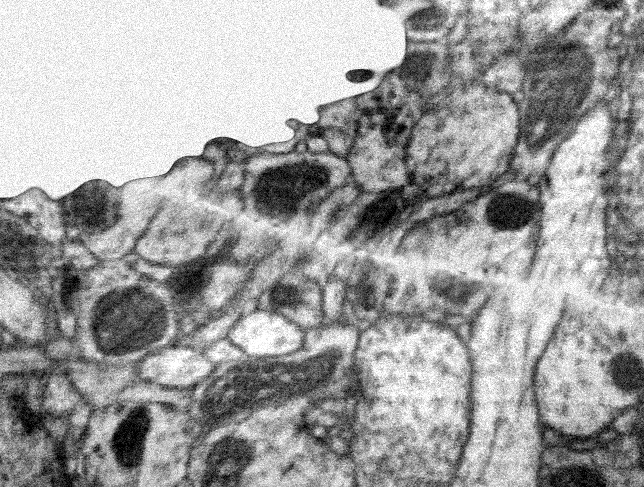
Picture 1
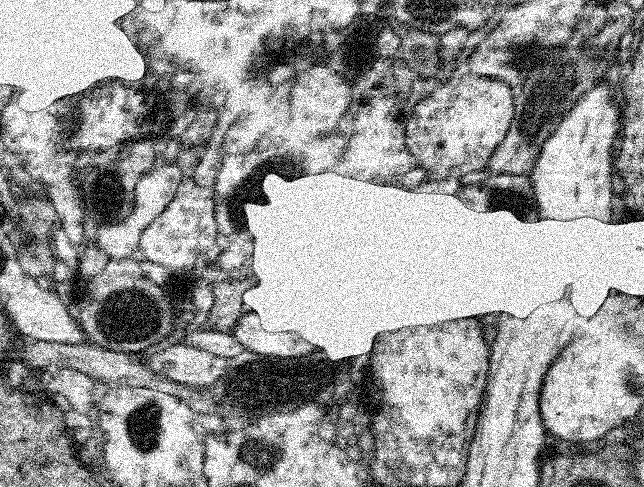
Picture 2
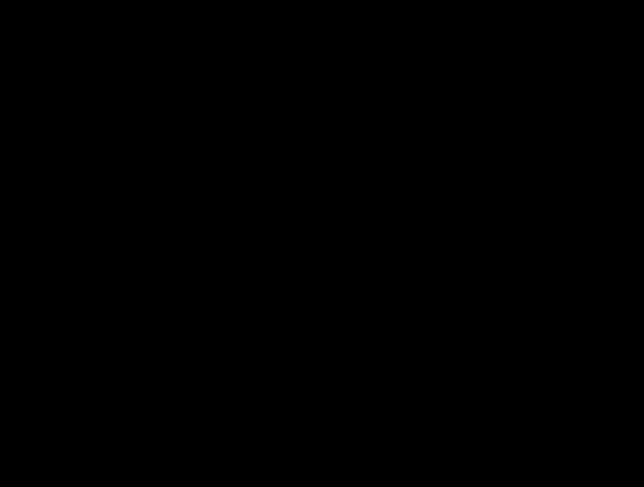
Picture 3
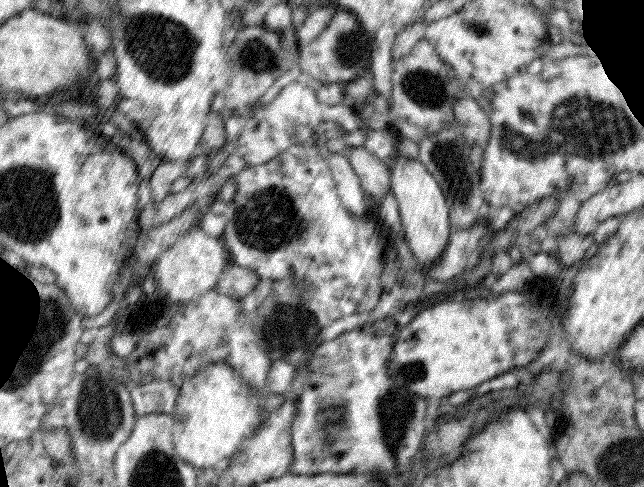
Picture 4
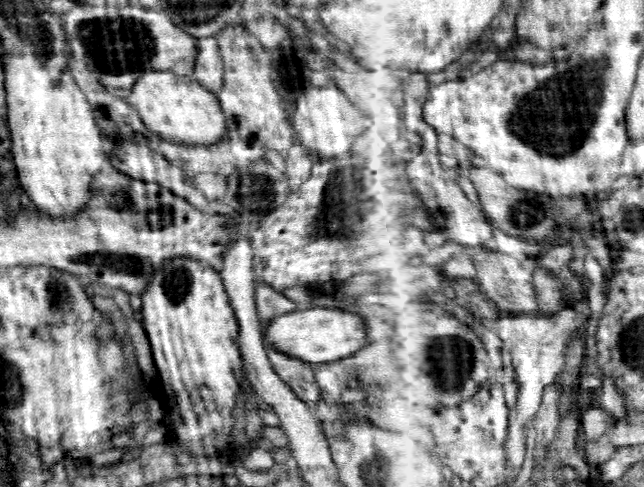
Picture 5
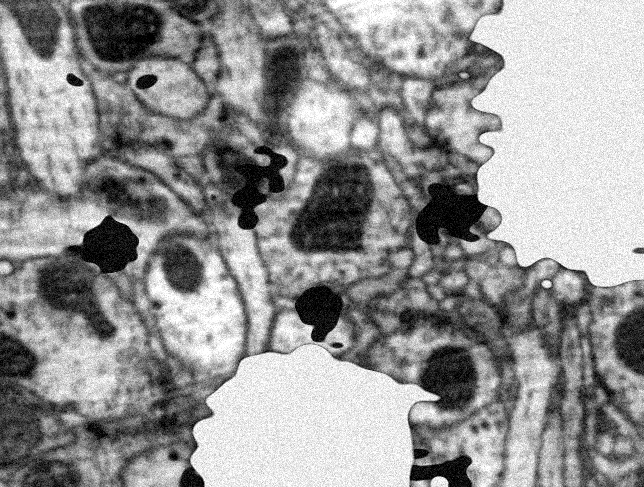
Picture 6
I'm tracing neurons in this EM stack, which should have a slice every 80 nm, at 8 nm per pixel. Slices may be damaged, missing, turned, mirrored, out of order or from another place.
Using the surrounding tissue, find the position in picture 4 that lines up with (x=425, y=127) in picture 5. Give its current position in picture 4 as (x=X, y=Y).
(x=198, y=160)

